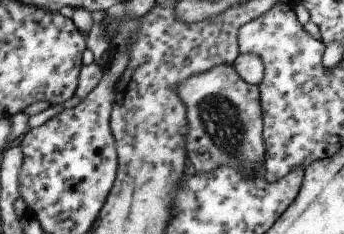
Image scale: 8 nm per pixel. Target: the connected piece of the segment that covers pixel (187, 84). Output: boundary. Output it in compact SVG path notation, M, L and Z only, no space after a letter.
M213 66L206 72L183 80L177 93L188 111L186 151L198 173L214 170L222 164L242 170L257 170L265 159L263 118L259 88L243 81L234 66Z

